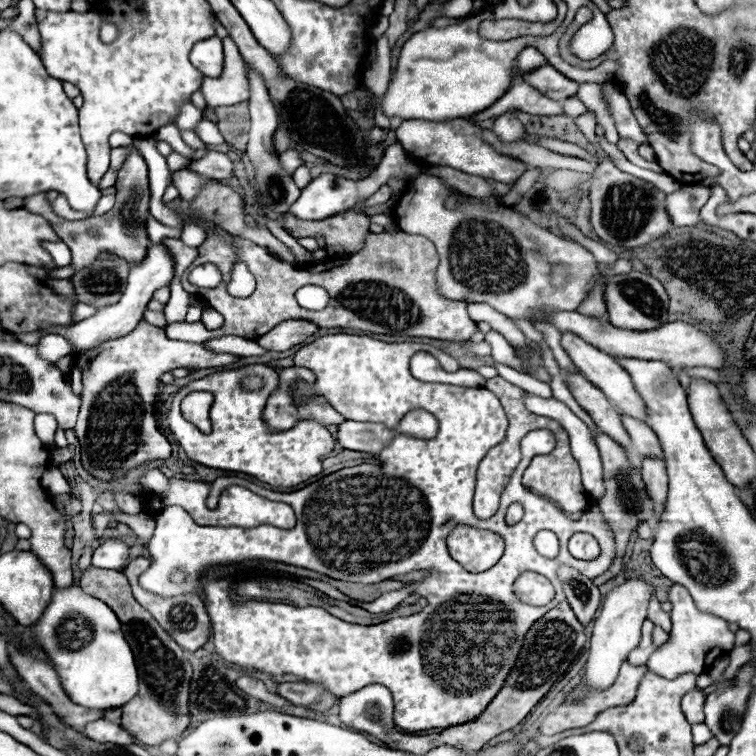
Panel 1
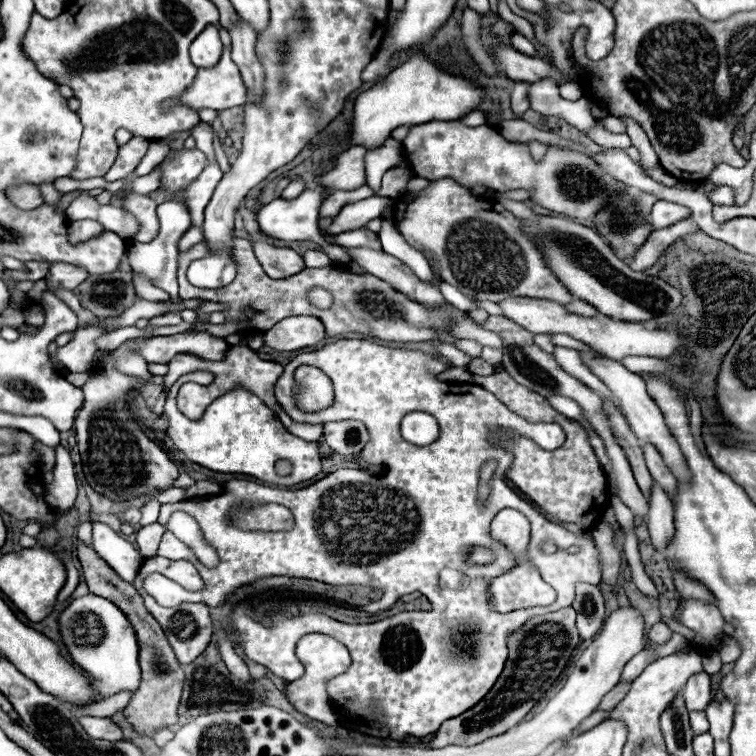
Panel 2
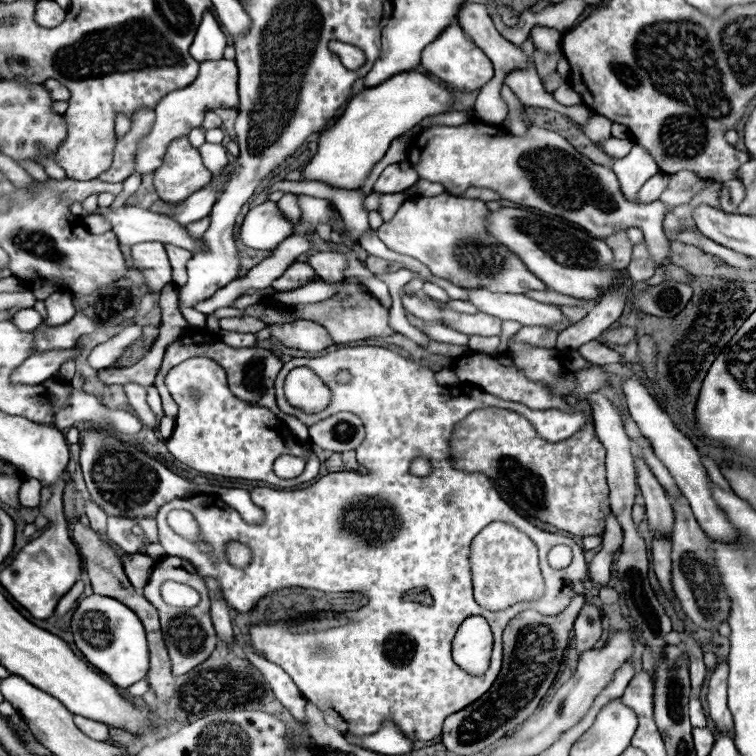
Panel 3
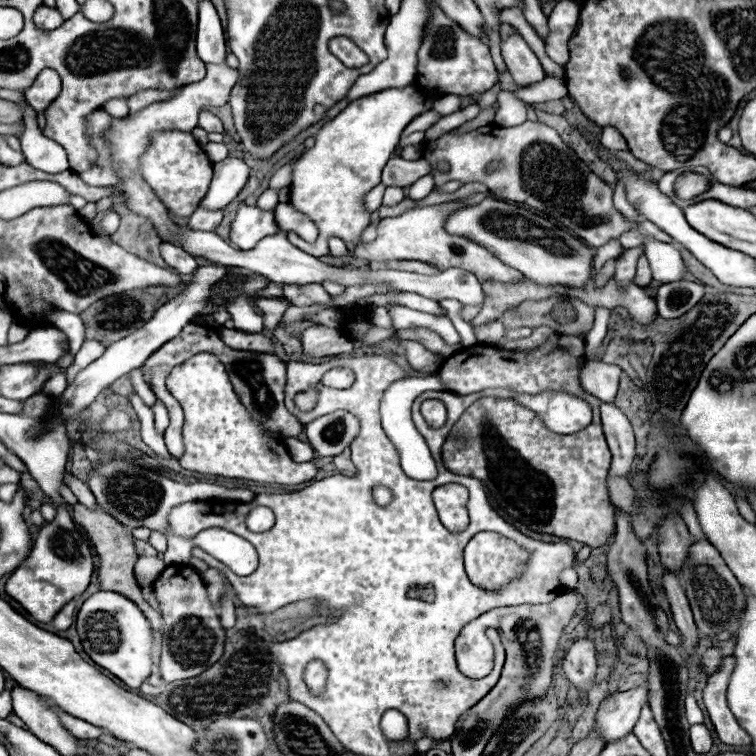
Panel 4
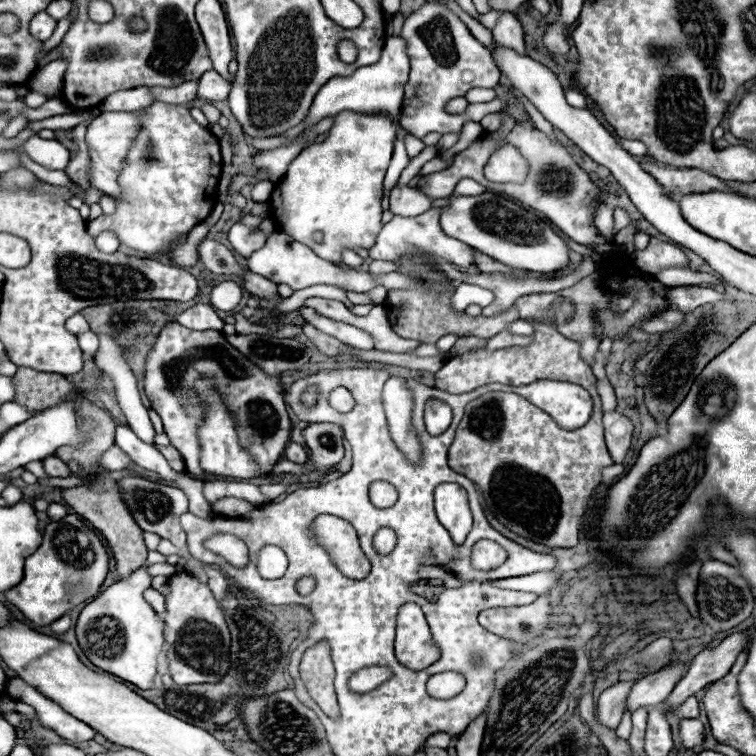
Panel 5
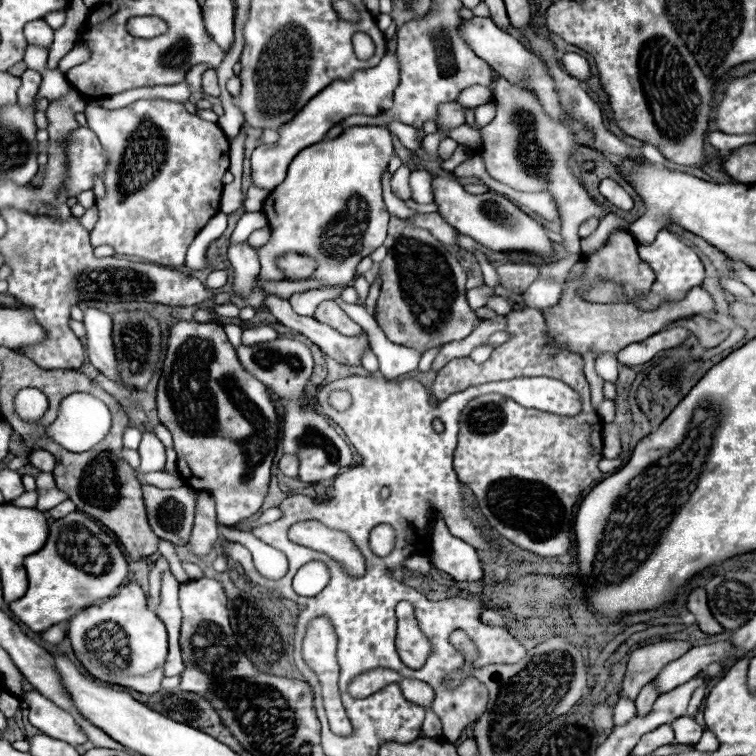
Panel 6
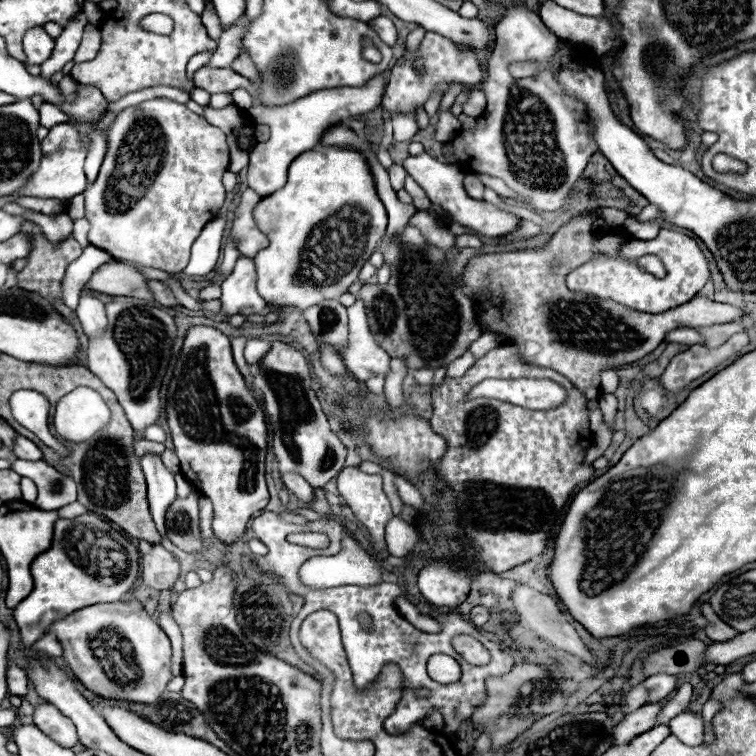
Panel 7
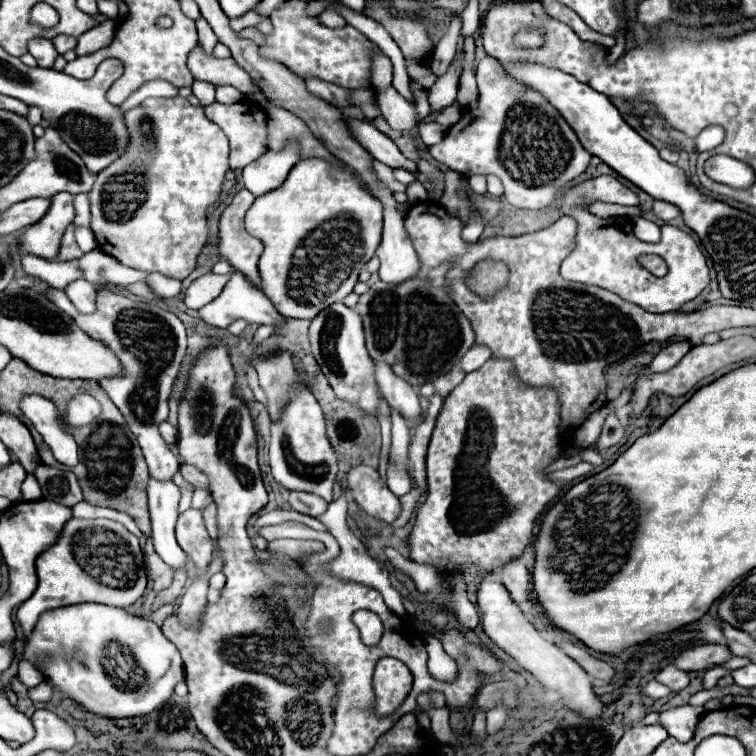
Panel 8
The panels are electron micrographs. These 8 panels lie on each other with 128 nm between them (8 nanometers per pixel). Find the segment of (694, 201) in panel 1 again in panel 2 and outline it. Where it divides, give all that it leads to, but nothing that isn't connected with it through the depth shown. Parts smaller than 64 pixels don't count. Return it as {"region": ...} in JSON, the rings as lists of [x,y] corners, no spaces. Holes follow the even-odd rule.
{"region":[[[718,186],[718,188],[710,194],[710,200],[712,200],[714,204],[730,206],[730,204],[734,204],[734,190],[728,188],[728,186]],[[658,200],[654,206],[652,206],[652,212],[650,212],[650,224],[654,230],[660,230],[660,228],[666,228],[678,220],[684,220],[690,216],[690,210],[686,206],[680,206],[680,204],[674,204],[674,202],[668,202],[668,200]]]}

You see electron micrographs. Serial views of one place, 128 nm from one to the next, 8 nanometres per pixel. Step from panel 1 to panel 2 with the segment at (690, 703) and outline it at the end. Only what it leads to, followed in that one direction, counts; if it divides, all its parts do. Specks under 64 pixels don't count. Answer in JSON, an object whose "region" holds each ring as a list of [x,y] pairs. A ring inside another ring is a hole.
{"region":[[[702,670],[698,674],[692,674],[684,686],[684,700],[686,700],[686,708],[688,710],[704,710],[710,700],[712,700],[712,692],[710,692],[710,676]]]}

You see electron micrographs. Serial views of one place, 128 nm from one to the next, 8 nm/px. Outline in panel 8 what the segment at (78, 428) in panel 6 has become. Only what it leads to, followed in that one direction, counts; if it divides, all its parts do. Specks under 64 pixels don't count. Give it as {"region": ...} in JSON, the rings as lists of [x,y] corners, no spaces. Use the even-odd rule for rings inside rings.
{"region":[[[80,394],[68,404],[68,410],[64,412],[64,422],[68,426],[82,426],[86,422],[92,422],[98,414],[100,414],[98,402],[88,394]]]}

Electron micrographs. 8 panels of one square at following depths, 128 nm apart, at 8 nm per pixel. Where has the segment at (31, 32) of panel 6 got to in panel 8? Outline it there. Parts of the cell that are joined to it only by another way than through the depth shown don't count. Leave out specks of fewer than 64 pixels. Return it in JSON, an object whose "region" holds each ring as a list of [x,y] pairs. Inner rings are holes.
{"region":[[[34,38],[34,40],[30,40],[28,52],[38,60],[40,68],[52,68],[54,60],[58,56],[52,40],[46,40],[46,38]]]}

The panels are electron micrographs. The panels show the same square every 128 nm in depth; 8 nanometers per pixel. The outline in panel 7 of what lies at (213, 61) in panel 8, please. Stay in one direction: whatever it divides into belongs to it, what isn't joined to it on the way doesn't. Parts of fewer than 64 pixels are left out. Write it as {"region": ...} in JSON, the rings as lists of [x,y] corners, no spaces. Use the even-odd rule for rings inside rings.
{"region":[[[202,66],[194,72],[194,84],[198,88],[208,90],[210,94],[218,94],[218,92],[232,92],[238,88],[244,88],[252,94],[252,98],[258,98],[258,92],[254,90],[254,84],[250,84],[248,78],[242,78],[240,74],[236,74],[232,68],[208,68]]]}

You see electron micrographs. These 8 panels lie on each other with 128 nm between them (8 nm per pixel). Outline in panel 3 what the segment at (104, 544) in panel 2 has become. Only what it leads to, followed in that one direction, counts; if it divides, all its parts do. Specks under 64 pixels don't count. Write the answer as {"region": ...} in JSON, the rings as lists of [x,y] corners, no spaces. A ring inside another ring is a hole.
{"region":[[[84,500],[84,508],[90,518],[90,526],[94,526],[94,530],[98,530],[98,534],[102,534],[102,538],[108,538],[106,536],[106,518],[108,516],[100,510],[100,506],[94,504],[92,500]],[[126,554],[124,556],[124,570],[126,570],[132,586],[138,592],[142,592],[144,586],[148,584],[148,578],[152,574],[154,564],[156,564],[156,560],[152,560],[146,554]]]}

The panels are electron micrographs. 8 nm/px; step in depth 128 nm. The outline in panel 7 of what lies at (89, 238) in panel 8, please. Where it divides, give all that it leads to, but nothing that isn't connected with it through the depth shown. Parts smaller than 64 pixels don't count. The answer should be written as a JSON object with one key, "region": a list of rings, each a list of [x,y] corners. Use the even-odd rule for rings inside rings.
{"region":[[[86,218],[74,222],[74,232],[72,232],[72,236],[80,242],[82,248],[88,248],[88,246],[90,246],[90,242],[88,242],[88,228],[90,228],[90,226],[88,226],[88,220],[86,220]]]}

